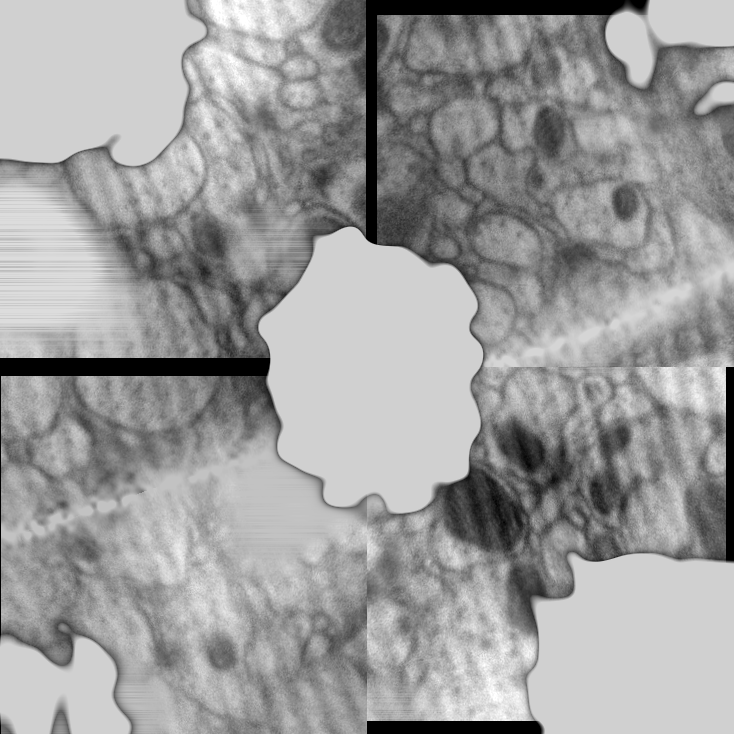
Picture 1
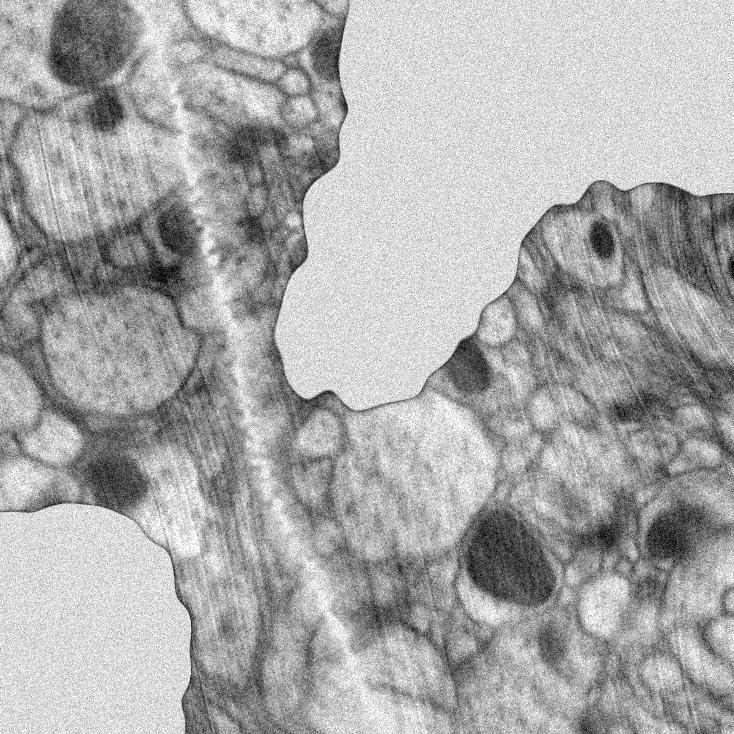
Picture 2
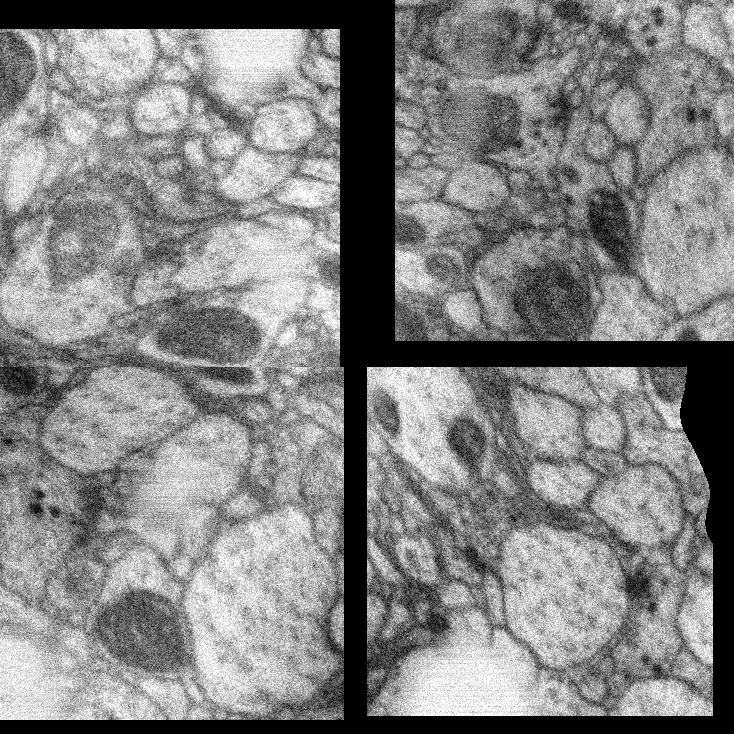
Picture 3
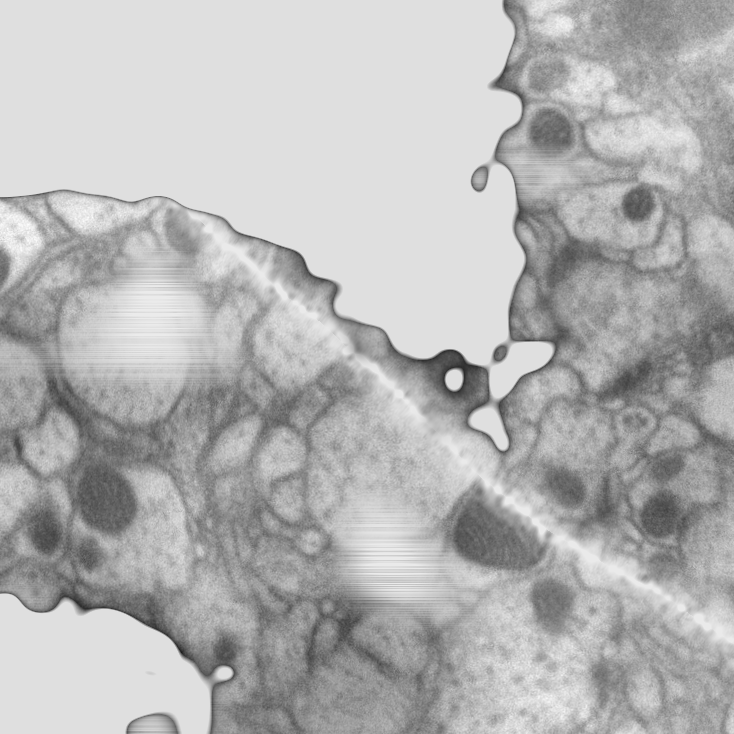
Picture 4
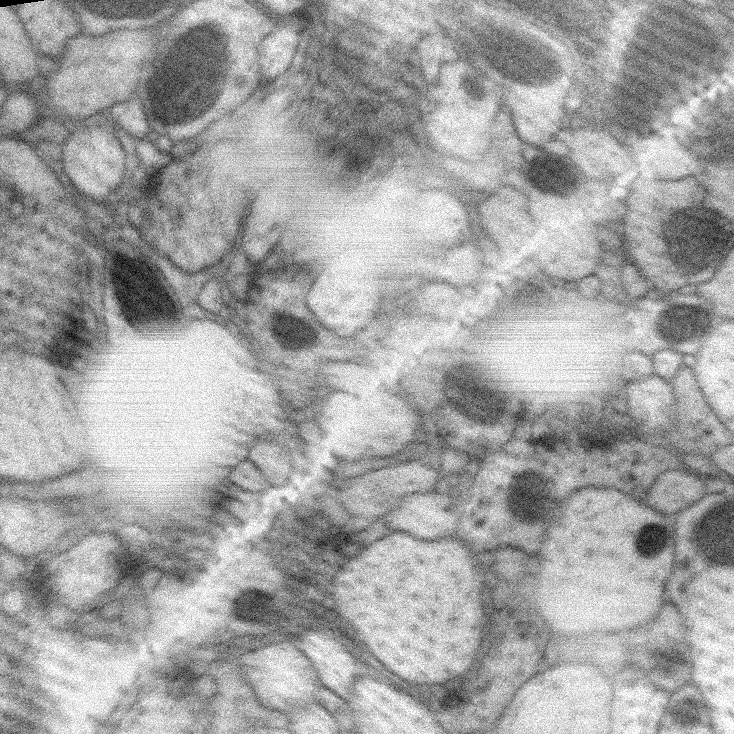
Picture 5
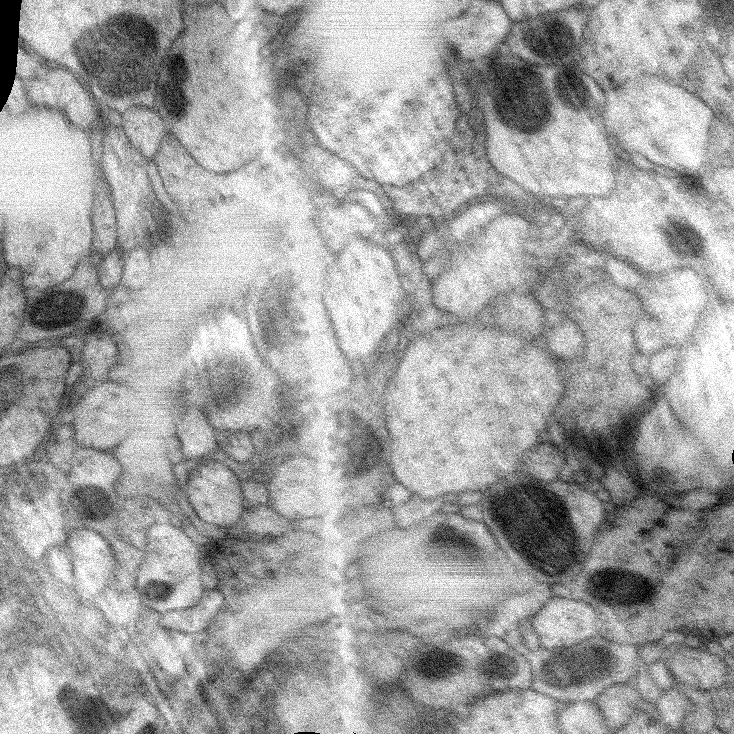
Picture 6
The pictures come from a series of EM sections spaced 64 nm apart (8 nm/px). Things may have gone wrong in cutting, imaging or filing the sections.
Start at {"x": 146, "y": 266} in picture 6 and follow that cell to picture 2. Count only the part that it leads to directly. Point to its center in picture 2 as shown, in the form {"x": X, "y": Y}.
{"x": 299, "y": 110}

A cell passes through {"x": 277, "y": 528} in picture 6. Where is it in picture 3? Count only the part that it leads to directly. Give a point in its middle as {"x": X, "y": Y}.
{"x": 227, "y": 143}

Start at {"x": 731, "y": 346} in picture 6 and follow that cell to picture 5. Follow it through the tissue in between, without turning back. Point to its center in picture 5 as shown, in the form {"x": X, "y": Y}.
{"x": 34, "y": 430}

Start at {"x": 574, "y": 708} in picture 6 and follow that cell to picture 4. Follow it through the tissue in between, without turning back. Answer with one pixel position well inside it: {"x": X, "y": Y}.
{"x": 718, "y": 609}

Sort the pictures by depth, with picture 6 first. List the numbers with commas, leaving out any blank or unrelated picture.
6, 1, 4, 2, 5, 3

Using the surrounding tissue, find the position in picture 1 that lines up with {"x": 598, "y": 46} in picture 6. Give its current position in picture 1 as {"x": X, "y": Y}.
{"x": 36, "y": 564}

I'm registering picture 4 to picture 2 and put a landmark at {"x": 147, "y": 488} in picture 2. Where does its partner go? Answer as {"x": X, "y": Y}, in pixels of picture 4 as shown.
{"x": 136, "y": 516}

